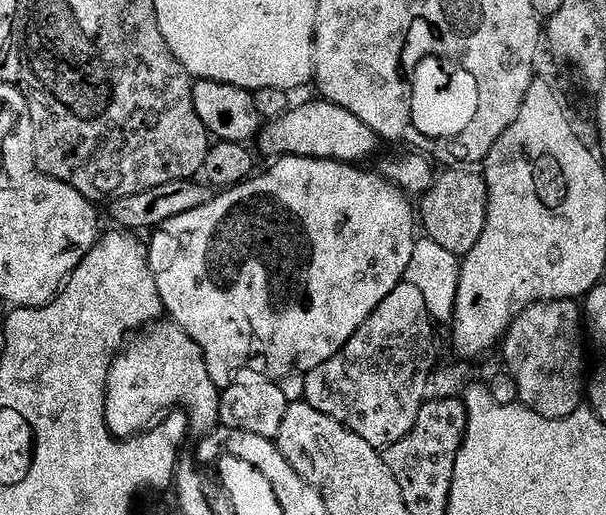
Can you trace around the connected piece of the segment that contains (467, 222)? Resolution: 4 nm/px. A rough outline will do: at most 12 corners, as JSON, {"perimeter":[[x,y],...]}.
{"perimeter":[[473,169],[430,182],[424,234],[464,257],[479,245],[489,194]]}

